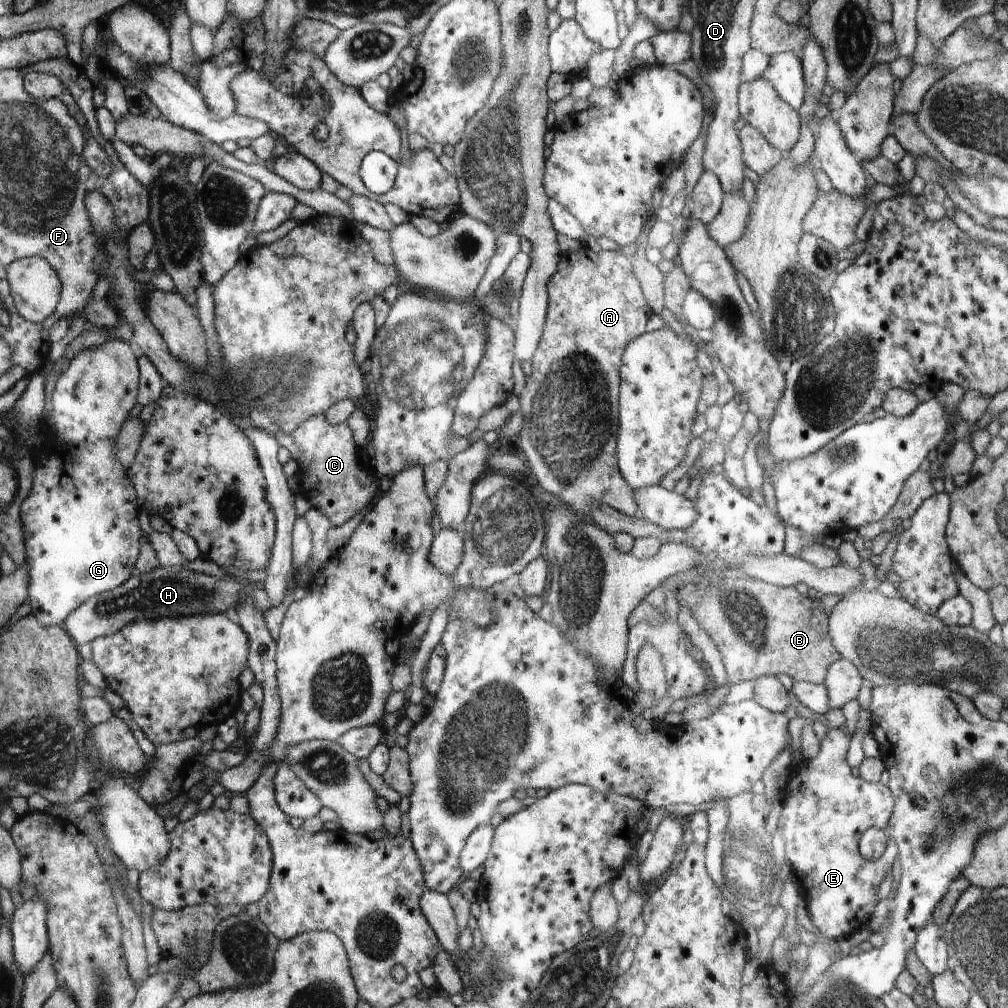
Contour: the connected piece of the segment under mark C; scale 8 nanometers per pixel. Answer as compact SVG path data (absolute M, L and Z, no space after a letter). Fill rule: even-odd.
M318 415L312 419L308 419L306 423L295 428L291 432L298 448L302 452L301 463L296 475L299 476L296 490L296 495L302 495L308 499L312 507L319 508L327 517L330 526L340 526L344 522L348 522L354 514L358 514L362 508L366 508L366 504L372 500L374 492L378 490L378 478L370 472L366 472L360 464L358 464L358 452L352 440L352 432L348 427L348 423L339 425L328 424L324 415Z

